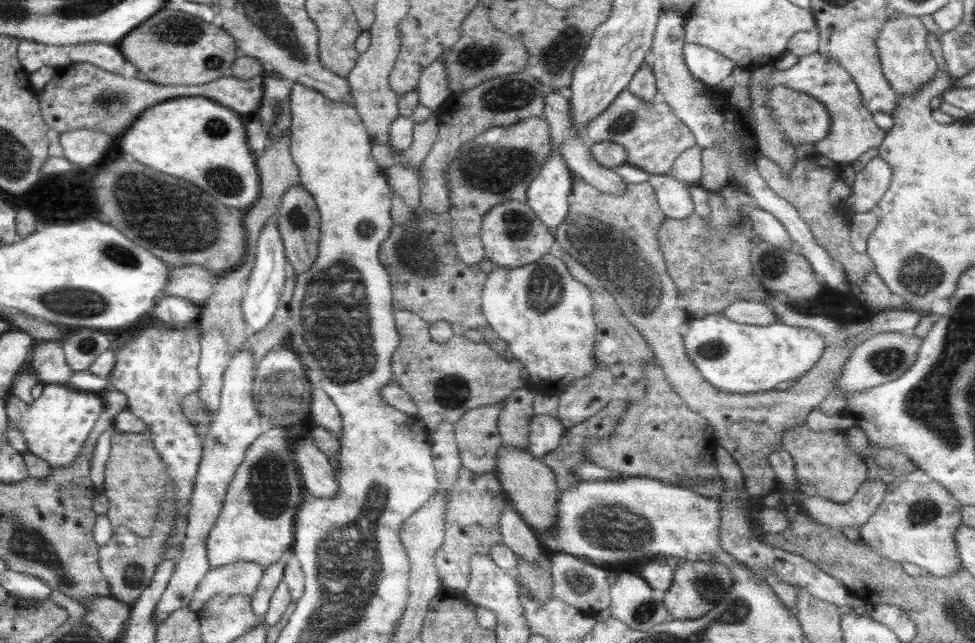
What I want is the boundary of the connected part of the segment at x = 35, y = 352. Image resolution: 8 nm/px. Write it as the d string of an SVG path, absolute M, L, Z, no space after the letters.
M34 341L25 364L46 385L64 385L74 374L65 360L62 341Z

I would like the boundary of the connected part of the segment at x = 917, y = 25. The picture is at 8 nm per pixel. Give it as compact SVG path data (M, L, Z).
M894 13L892 18L886 19L884 27L876 37L881 71L888 79L890 86L900 96L915 95L935 77L937 65L928 49L927 32L921 18L904 16L904 13Z

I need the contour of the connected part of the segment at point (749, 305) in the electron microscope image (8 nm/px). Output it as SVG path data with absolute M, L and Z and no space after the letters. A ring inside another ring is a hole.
M758 301L732 302L722 313L740 324L769 325L778 322L778 314L766 303Z

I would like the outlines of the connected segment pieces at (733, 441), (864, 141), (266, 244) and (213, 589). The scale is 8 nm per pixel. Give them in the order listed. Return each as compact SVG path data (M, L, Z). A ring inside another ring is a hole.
M575 175L568 202L569 211L564 223L554 228L558 247L594 273L612 293L623 315L648 341L657 365L662 368L672 388L688 408L708 421L719 446L727 450L741 468L745 488L752 498L773 494L778 489L778 482L768 456L774 449L782 448L783 434L806 422L807 414L818 408L831 393L848 357L852 356L853 348L871 334L865 323L842 326L828 341L820 360L786 390L740 394L717 389L706 382L686 356L680 326L688 322L687 311L660 252L656 233L666 216L660 210L654 187L648 181L626 183L625 191L616 196L594 188Z
M819 51L800 56L798 62L787 70L771 70L765 81L770 89L776 85L786 85L825 104L831 116L831 127L830 134L815 144L814 153L818 155L839 164L851 163L869 148L879 147L886 136L886 132L874 123L873 114L864 106L859 88L850 73L831 56L822 56Z
M267 223L260 231L260 237L256 241L256 255L254 255L254 265L252 271L247 276L246 292L241 299L240 308L242 309L244 320L251 332L260 332L271 320L276 312L280 296L284 291L286 274L286 254L280 231L277 223Z
M247 560L211 568L198 583L188 607L194 613L200 612L219 592L251 595L257 589L263 572L261 564Z

